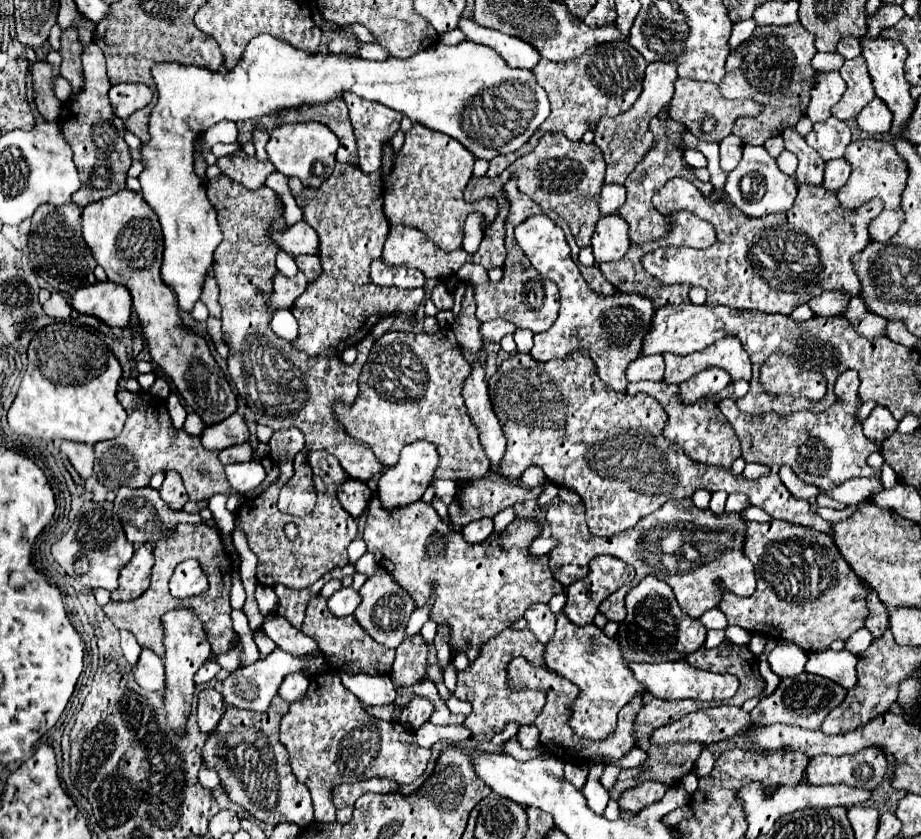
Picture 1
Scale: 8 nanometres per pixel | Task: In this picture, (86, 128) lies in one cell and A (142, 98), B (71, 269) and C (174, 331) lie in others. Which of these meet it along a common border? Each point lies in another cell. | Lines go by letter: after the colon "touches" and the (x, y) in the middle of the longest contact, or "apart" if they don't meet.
A: touches (111, 105)
B: touches (76, 204)
C: touches (103, 197)

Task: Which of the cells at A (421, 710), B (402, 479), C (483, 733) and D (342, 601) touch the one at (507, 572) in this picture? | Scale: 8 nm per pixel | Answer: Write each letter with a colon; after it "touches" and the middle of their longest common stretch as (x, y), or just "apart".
A: apart
B: touches (394, 506)
C: touches (485, 641)
D: apart

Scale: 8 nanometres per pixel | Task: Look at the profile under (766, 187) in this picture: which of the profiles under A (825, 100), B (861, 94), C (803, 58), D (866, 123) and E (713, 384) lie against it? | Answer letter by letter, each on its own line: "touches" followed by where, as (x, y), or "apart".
A: apart
B: apart
C: touches (753, 144)
D: apart
E: apart

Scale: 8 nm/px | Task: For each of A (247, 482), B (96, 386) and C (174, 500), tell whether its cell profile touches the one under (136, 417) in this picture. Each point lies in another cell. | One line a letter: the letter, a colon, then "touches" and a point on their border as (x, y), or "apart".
A: touches (228, 480)
B: touches (124, 424)
C: touches (182, 480)

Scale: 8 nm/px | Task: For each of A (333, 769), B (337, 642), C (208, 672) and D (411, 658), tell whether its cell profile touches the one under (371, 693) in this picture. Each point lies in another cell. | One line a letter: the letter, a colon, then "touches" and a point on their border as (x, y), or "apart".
A: touches (351, 691)
B: touches (364, 673)
C: apart
D: touches (392, 681)

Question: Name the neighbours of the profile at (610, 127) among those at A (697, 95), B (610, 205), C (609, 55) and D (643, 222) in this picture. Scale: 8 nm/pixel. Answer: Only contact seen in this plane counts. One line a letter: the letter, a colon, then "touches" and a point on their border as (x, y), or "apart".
A: touches (673, 93)
B: touches (614, 183)
C: touches (632, 104)
D: touches (651, 144)

